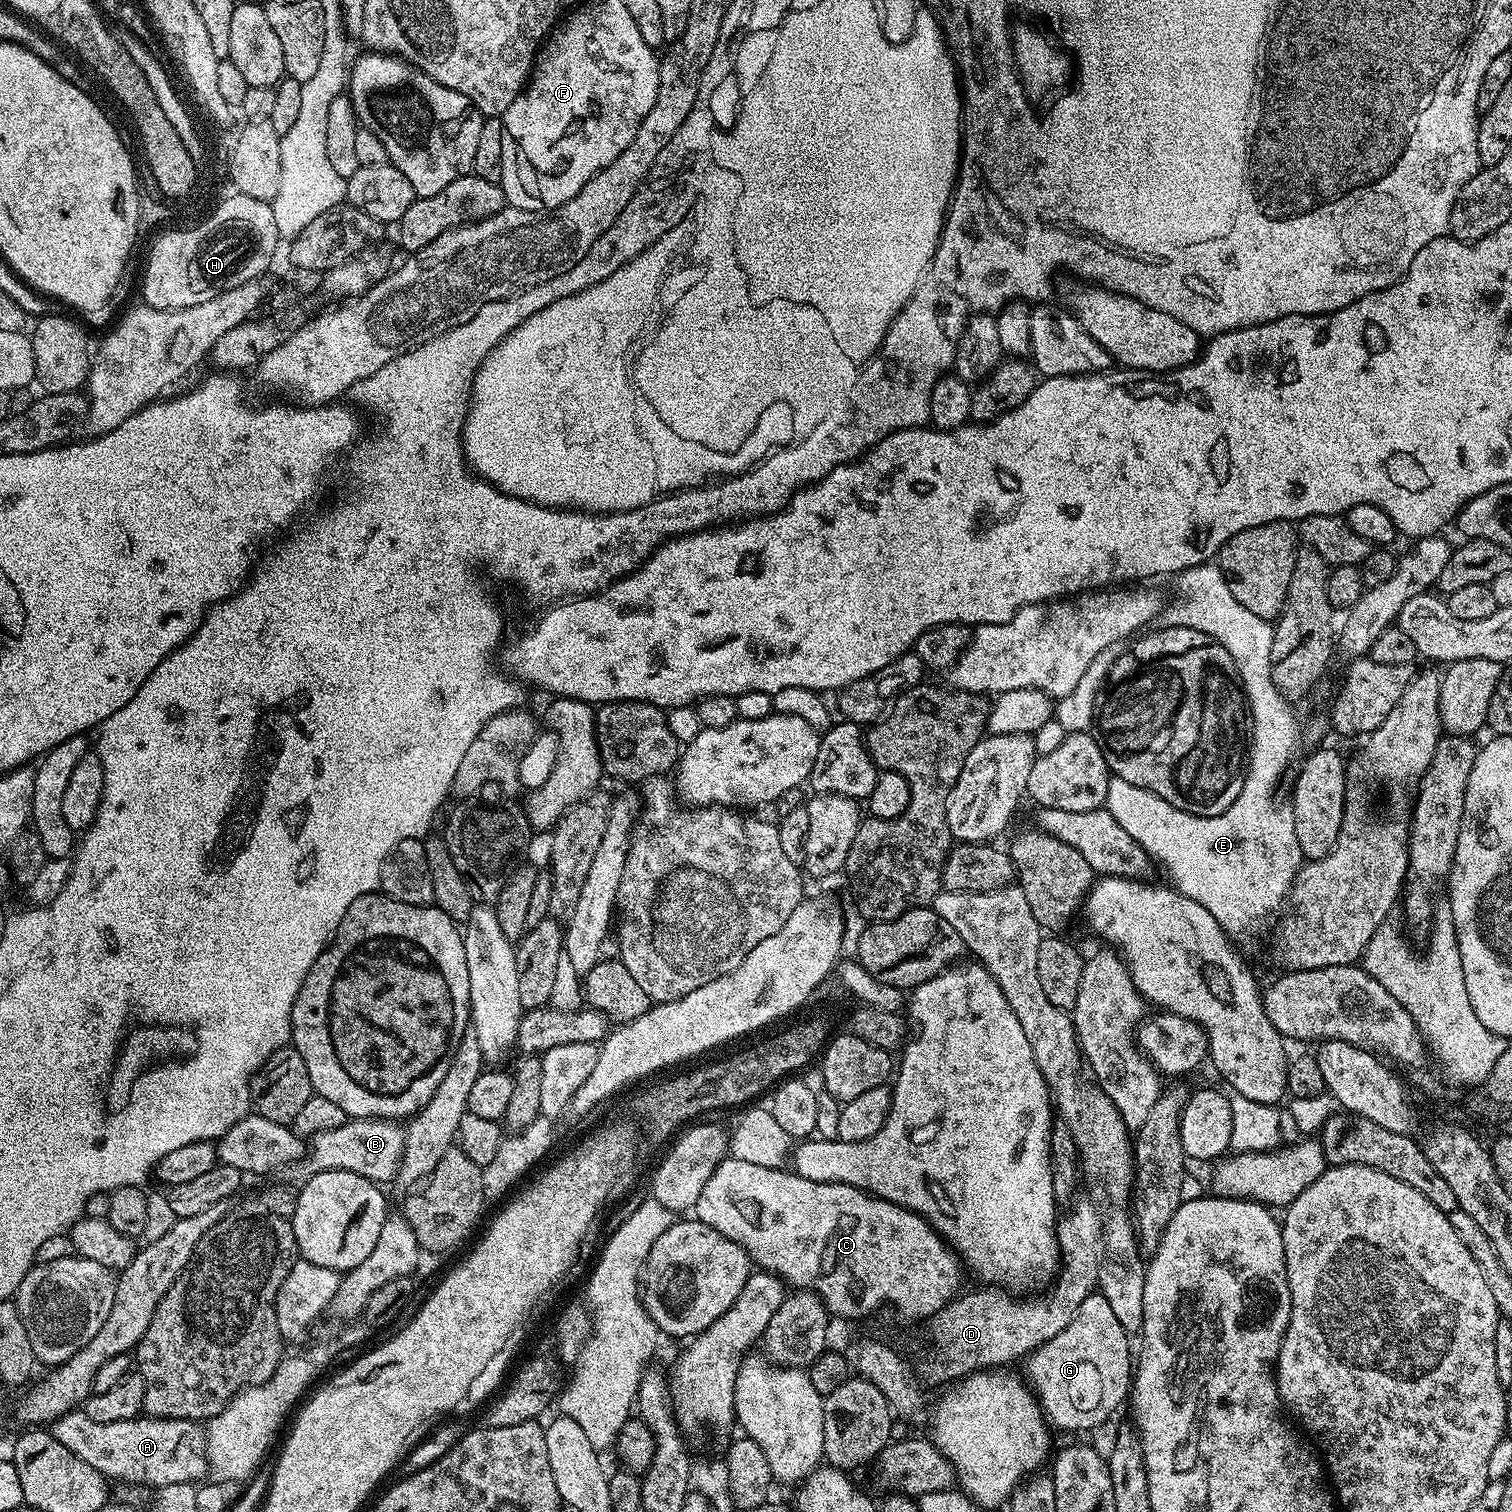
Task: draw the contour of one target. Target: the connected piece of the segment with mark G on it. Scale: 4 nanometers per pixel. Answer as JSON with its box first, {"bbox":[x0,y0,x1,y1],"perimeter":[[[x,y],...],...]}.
{"bbox":[1027,1294,1134,1432],"perimeter":[[[1091,1294],[1083,1299],[1078,1310],[1074,1311],[1073,1320],[1064,1330],[1059,1331],[1040,1348],[1029,1352],[1027,1383],[1040,1401],[1040,1409],[1053,1429],[1061,1428],[1064,1432],[1088,1432],[1099,1424],[1104,1424],[1116,1412],[1120,1403],[1127,1401],[1134,1375],[1134,1348],[1128,1345],[1130,1335],[1118,1322],[1117,1315],[1110,1310],[1110,1305],[1101,1294]]]}

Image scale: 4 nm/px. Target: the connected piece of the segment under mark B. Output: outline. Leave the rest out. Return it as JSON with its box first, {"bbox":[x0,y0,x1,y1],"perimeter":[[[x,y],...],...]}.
{"bbox":[294,1116,405,1182],"perimeter":[[[379,1116],[349,1118],[337,1129],[311,1137],[304,1155],[294,1165],[294,1171],[300,1178],[316,1176],[319,1172],[353,1172],[373,1182],[395,1181],[404,1157],[405,1133],[405,1125],[394,1120],[381,1120]]]}

